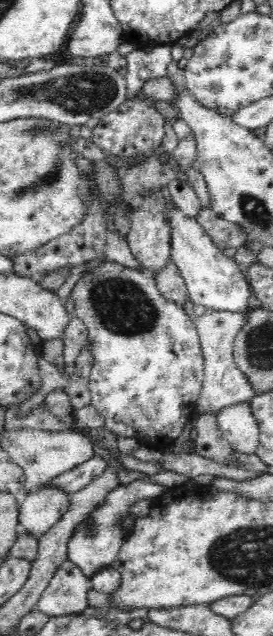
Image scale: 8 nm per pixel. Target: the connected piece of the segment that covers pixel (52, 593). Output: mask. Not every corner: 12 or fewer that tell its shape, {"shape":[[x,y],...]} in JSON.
{"shape":[[69,560],[58,567],[35,609],[80,614],[91,579]]}

